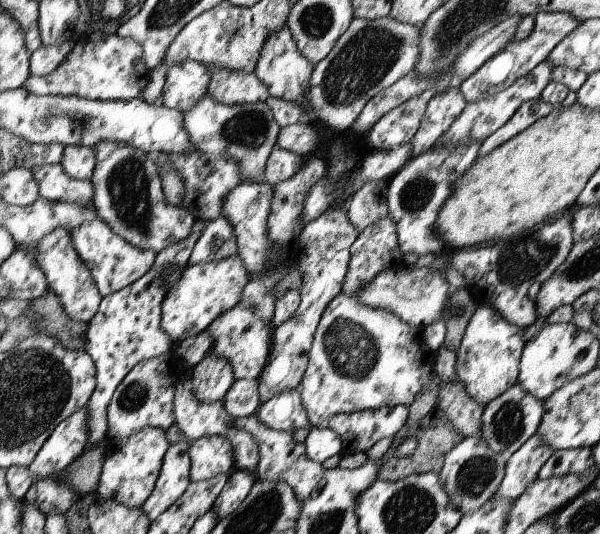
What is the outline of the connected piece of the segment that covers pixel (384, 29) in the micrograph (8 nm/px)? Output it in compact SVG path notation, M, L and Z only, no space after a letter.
M390 16L368 20L355 17L347 31L335 42L329 55L314 64L306 96L319 121L344 133L358 118L366 103L414 71L418 62L420 29Z

